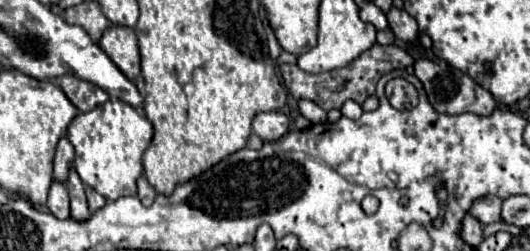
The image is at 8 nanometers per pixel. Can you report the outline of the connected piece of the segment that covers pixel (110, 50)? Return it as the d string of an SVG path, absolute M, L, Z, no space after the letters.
M111 25L105 29L99 47L109 55L109 59L121 69L121 73L135 81L135 77L141 73L139 69L139 47L137 47L137 35L133 29Z

